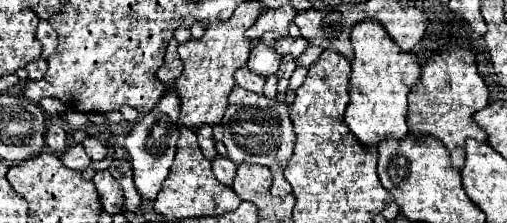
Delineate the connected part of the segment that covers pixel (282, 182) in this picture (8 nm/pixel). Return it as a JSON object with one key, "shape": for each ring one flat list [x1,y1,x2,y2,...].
{"shape":[[234,87,228,95,228,107,222,121,224,127,224,145,228,149,228,157,238,163,258,163,270,167,272,171,272,193,284,197,290,193,290,183,284,179,284,167,292,155,292,147,296,141,292,121,288,115,288,105,278,99,268,99,258,93,250,93,242,87]]}

